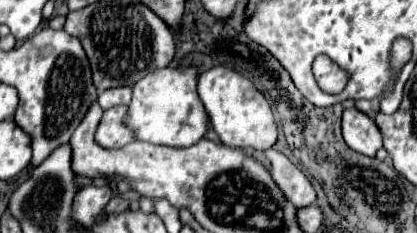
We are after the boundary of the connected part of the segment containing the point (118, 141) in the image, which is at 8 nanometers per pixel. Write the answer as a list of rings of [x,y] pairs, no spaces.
[[[111,107],[103,111],[103,119],[95,131],[95,141],[105,149],[119,149],[133,141],[133,133],[123,125],[127,107]]]

